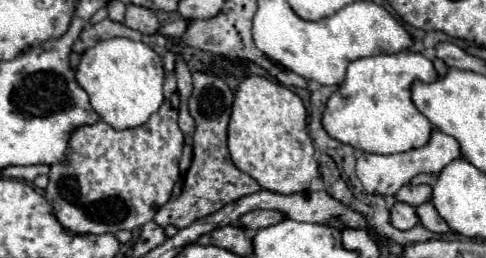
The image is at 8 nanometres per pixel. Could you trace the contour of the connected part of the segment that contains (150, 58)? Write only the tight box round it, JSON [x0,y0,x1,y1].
[76,37,164,131]

